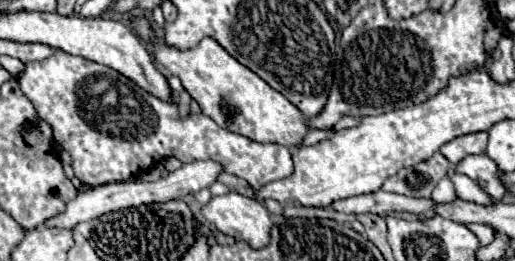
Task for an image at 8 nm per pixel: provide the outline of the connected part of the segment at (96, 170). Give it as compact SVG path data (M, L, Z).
M56 50L56 54L48 60L26 64L24 74L18 78L18 84L24 96L34 104L38 116L50 124L54 140L72 156L74 174L86 186L126 182L130 178L140 176L140 172L152 168L154 164L170 156L178 158L182 164L190 164L196 160L220 162L224 172L244 178L254 190L260 190L264 184L272 180L280 180L292 174L292 158L288 148L278 144L260 144L246 136L224 130L212 118L204 114L190 112L188 118L180 118L180 112L178 112L180 94L176 90L172 90L170 100L160 100L148 94L146 90L142 90L136 82L122 76L120 72L108 66L90 62L86 58L66 54L62 50Z

